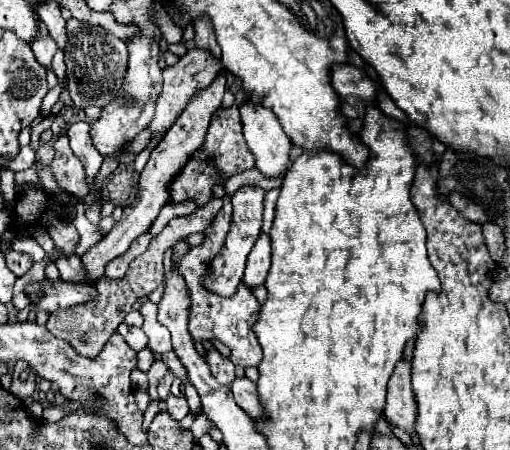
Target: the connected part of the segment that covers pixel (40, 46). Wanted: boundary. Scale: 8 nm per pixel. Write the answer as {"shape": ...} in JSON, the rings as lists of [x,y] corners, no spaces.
{"shape":[[[44,31],[44,33],[40,33],[40,41],[34,41],[34,43],[32,43],[32,51],[34,51],[34,55],[36,55],[36,61],[46,69],[46,67],[50,67],[52,57],[54,57],[54,53],[58,51],[58,45],[56,45],[56,41],[48,35],[48,31]]]}

